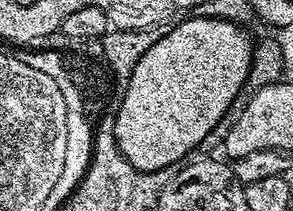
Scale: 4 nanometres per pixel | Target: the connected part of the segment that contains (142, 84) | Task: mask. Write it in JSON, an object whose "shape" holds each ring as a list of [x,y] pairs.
{"shape":[[[185,17],[165,29],[161,39],[151,45],[146,56],[142,56],[134,65],[125,99],[118,108],[114,136],[122,156],[130,160],[135,170],[154,173],[183,163],[189,157],[187,154],[199,148],[202,140],[206,139],[206,132],[210,132],[210,128],[214,128],[218,120],[226,116],[227,110],[234,104],[234,98],[247,82],[254,51],[251,43],[248,44],[247,32],[224,18],[196,17]]]}

